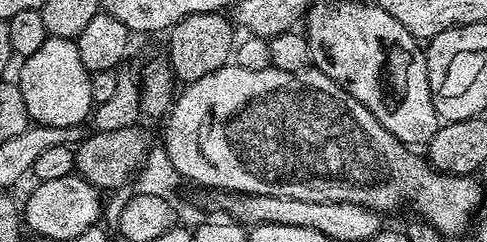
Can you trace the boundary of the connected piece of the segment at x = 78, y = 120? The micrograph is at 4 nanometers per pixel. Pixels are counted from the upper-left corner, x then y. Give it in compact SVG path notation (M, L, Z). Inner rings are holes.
M49 37L34 52L34 56L23 59L20 65L18 85L22 100L26 104L29 119L37 126L68 128L89 121L94 110L90 96L90 75L78 56L78 48L71 38Z

